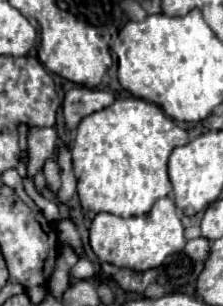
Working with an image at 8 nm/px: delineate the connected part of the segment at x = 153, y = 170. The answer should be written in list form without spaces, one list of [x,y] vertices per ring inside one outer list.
[[[117,97],[113,105],[87,115],[71,147],[77,193],[85,211],[105,211],[119,217],[135,217],[151,211],[153,203],[171,193],[167,159],[179,145],[187,145],[189,135],[155,103]]]

